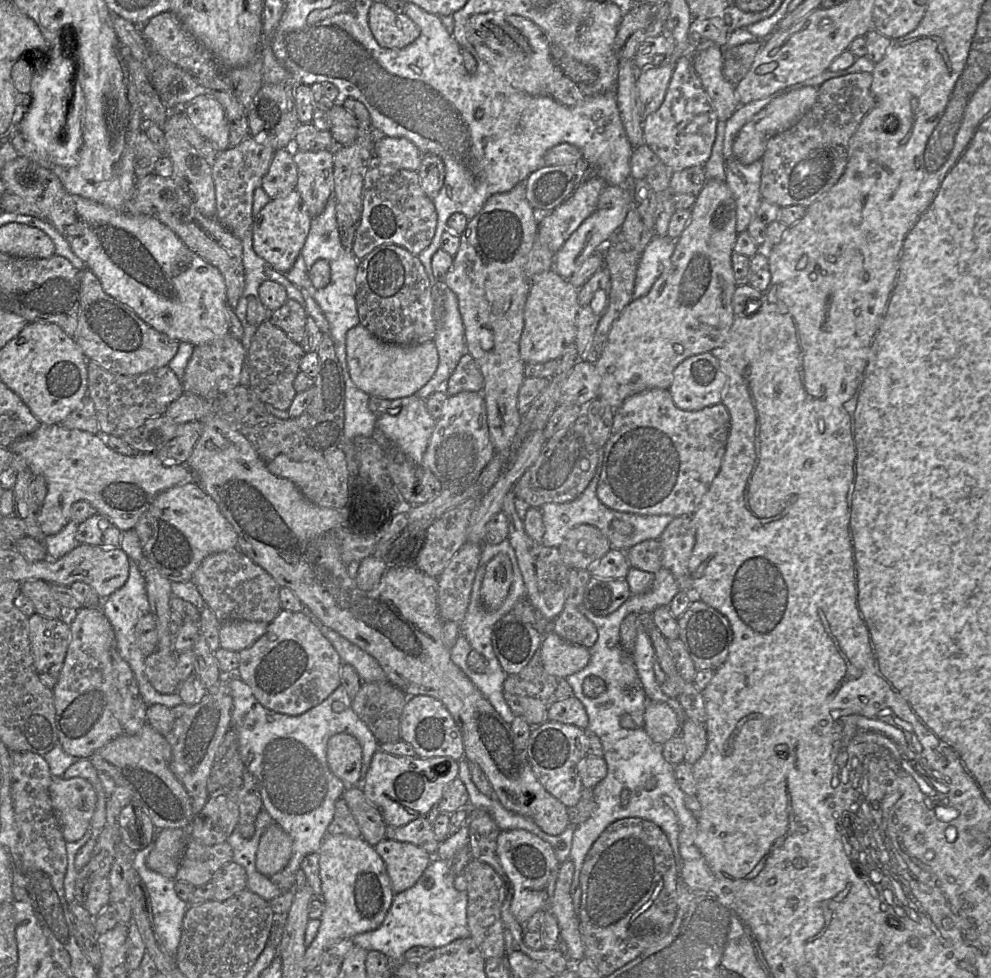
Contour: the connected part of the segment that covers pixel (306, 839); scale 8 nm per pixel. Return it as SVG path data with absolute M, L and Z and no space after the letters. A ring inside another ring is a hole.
M236 674L229 675L228 684L233 698L231 727L238 734L240 757L258 784L263 808L272 822L278 824L292 839L288 864L269 878L282 892L294 890L295 875L301 861L306 855L319 852L334 816L335 803L347 787L328 766L326 747L329 738L337 733L354 736L362 748L362 761L371 761L379 743L350 707L351 700L342 685L304 713L287 715L260 704L251 688ZM337 700L344 705L340 712L334 712L331 707Z

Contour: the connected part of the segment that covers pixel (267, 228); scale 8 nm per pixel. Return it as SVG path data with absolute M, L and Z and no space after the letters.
M296 190L271 199L254 217L252 240L255 253L274 270L280 273L288 272L301 253L309 233L311 219L304 201Z

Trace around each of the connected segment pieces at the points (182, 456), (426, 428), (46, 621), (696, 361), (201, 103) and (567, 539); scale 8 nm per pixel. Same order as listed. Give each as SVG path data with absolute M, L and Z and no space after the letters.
M192 421L177 426L174 437L156 455L166 464L186 464L202 432L202 422Z
M416 394L391 400L390 408L392 409L377 416L375 428L379 429L390 443L398 446L413 463L422 464L437 420L429 413L425 400Z
M35 612L28 618L28 635L38 677L52 690L67 652L69 624L62 619L50 619Z
M710 352L688 357L673 372L669 392L674 404L686 411L701 410L722 402L726 375Z
M201 95L183 107L183 111L195 129L218 151L229 145L229 126L224 109L214 98Z
M590 524L570 529L558 547L561 559L569 569L589 569L610 549L608 538Z

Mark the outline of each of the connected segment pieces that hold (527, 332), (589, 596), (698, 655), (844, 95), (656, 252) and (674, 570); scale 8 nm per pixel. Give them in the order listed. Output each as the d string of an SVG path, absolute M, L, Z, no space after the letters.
M554 269L531 280L524 308L524 328L519 345L520 356L525 364L560 360L566 349L575 343L579 310L578 290Z
M591 577L583 593L582 605L596 616L606 616L620 607L630 595L625 578Z
M692 596L688 609L677 618L679 639L690 654L697 670L717 670L726 660L732 642L729 620L722 613Z
M851 73L824 82L812 107L789 129L771 136L762 157L762 199L779 207L810 206L842 176L851 140L865 116L875 106L872 74Z
M654 235L639 260L633 298L649 292L654 282L668 267L675 250L676 240L667 236Z
M692 515L674 517L659 540L662 568L673 574L680 590L691 593L689 560L696 541Z

